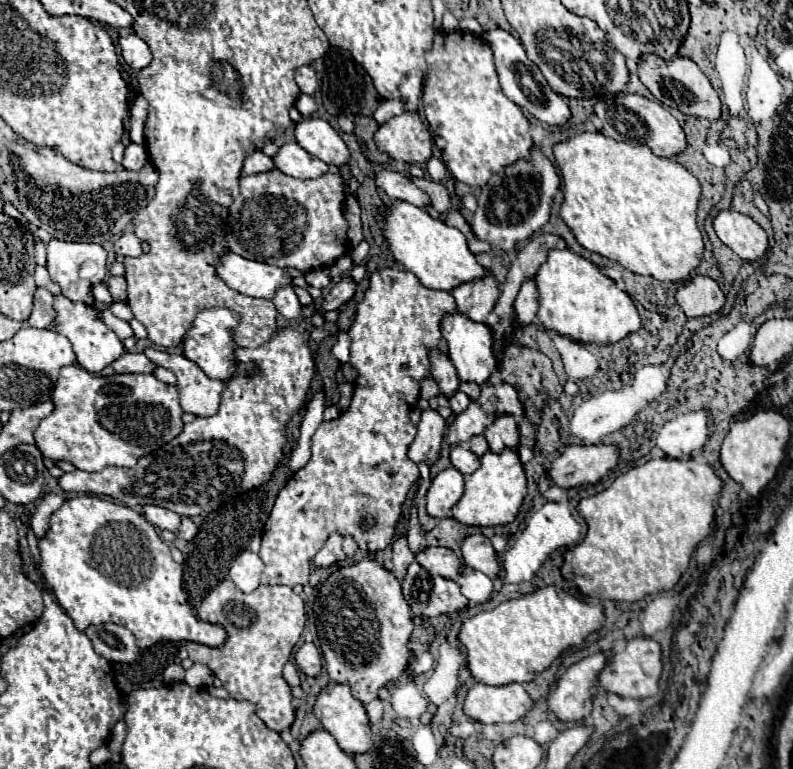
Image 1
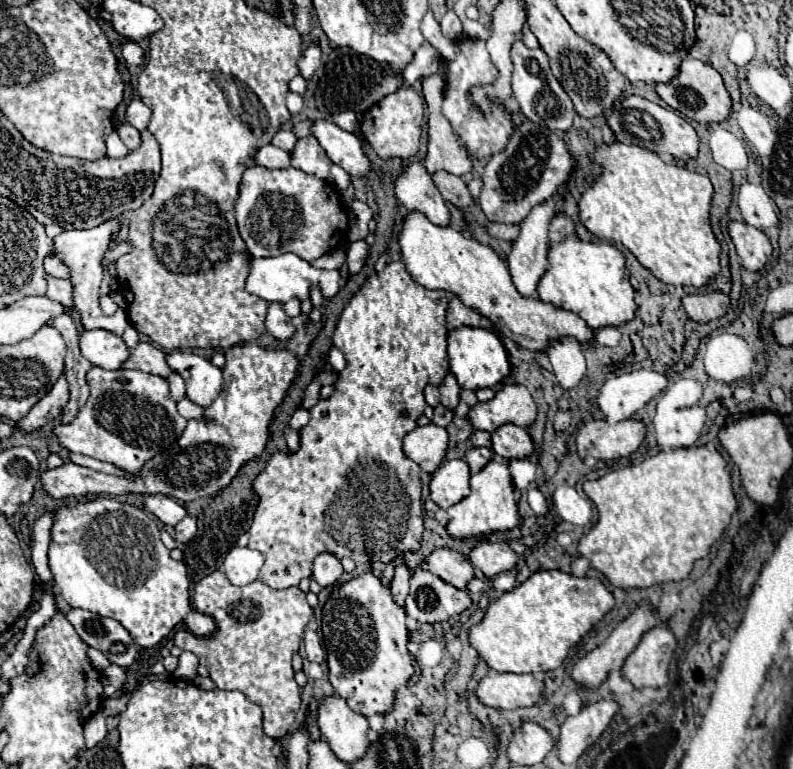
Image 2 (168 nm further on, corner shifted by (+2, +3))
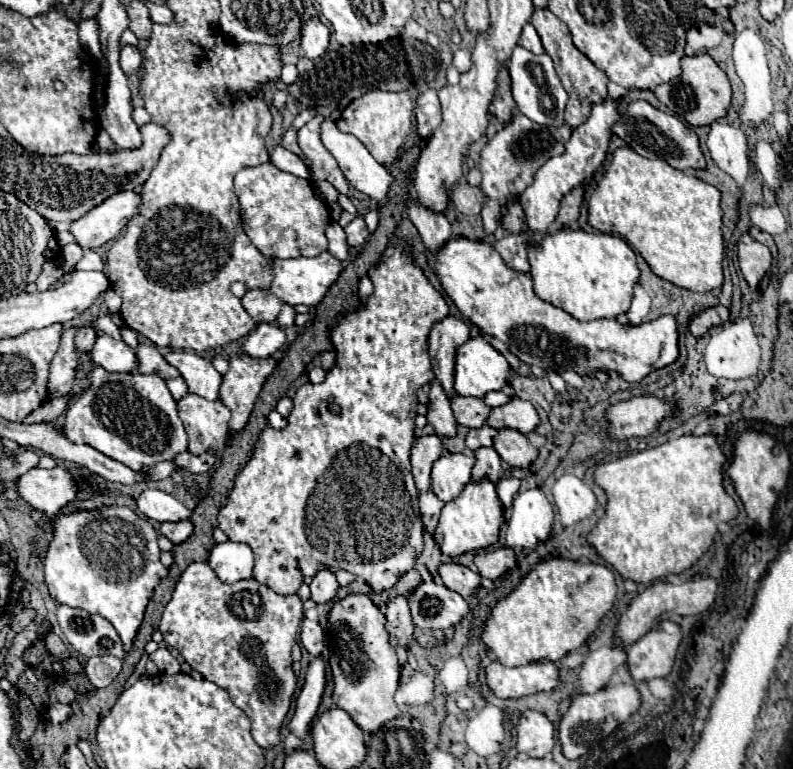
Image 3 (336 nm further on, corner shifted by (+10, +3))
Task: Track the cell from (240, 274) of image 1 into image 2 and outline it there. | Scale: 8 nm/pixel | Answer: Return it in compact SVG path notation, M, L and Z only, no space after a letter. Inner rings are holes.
M285 253L285 255L279 255L279 257L267 257L267 259L249 259L249 275L247 275L245 291L249 291L251 295L257 295L257 297L261 297L269 303L273 303L273 301L285 303L291 297L305 299L305 297L309 297L311 285L319 285L323 295L327 299L331 299L341 289L341 275L339 275L339 271L315 269L307 261L299 259L293 253Z

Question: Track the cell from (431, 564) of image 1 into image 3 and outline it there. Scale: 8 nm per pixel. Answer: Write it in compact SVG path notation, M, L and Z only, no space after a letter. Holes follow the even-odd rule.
M443 563L439 567L439 575L445 587L449 587L451 591L457 591L463 597L471 597L483 581L479 573L471 571L469 567L457 565L457 563Z

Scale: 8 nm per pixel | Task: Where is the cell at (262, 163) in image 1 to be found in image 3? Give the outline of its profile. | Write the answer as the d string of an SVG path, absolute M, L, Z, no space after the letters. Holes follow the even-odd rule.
M277 145L273 151L271 151L271 163L277 165L279 169L291 173L291 175L297 175L297 177L303 177L303 179L309 179L309 169L305 167L305 163L291 151L287 151L285 147Z

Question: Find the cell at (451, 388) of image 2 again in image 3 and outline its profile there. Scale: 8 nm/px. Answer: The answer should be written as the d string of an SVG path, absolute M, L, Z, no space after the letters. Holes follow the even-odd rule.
M437 381L431 385L431 393L429 393L427 421L435 429L437 437L455 437L455 433L457 433L457 421L451 411L451 401L443 393L443 389Z

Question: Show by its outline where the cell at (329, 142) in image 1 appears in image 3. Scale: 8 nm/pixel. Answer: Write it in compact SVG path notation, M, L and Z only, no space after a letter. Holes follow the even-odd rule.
M325 121L323 127L321 127L321 139L323 139L323 145L331 151L331 155L337 159L341 171L345 173L347 181L351 187L355 187L357 191L369 195L373 201L377 201L379 205L387 203L387 191L389 191L389 185L393 183L393 175L389 173L389 169L381 163L377 163L373 159L373 155L367 151L367 147L353 135L349 133L343 133L337 129L337 125L333 121Z

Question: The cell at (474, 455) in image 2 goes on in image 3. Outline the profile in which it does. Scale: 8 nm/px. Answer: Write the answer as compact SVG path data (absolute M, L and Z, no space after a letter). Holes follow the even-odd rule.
M481 447L479 451L475 451L475 457L477 457L477 463L473 467L473 481L489 479L497 483L503 477L501 457L493 447Z

